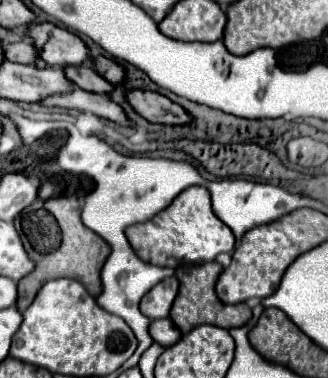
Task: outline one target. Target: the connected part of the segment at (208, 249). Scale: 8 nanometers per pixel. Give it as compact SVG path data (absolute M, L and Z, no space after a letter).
M190 186L180 196L174 198L174 202L156 214L152 220L134 224L126 230L126 236L134 248L134 252L154 266L170 266L178 268L182 264L200 264L200 262L212 262L222 252L234 250L234 232L214 214L210 206L210 194L202 186Z

